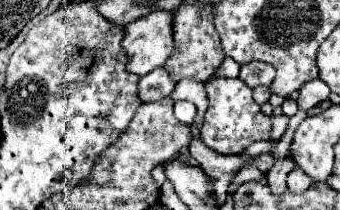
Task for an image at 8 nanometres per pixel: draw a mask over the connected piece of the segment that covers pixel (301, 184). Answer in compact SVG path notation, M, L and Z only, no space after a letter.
M296 167L288 173L288 189L294 191L294 193L304 193L308 187L312 185L312 179L304 173L304 171L298 171Z

